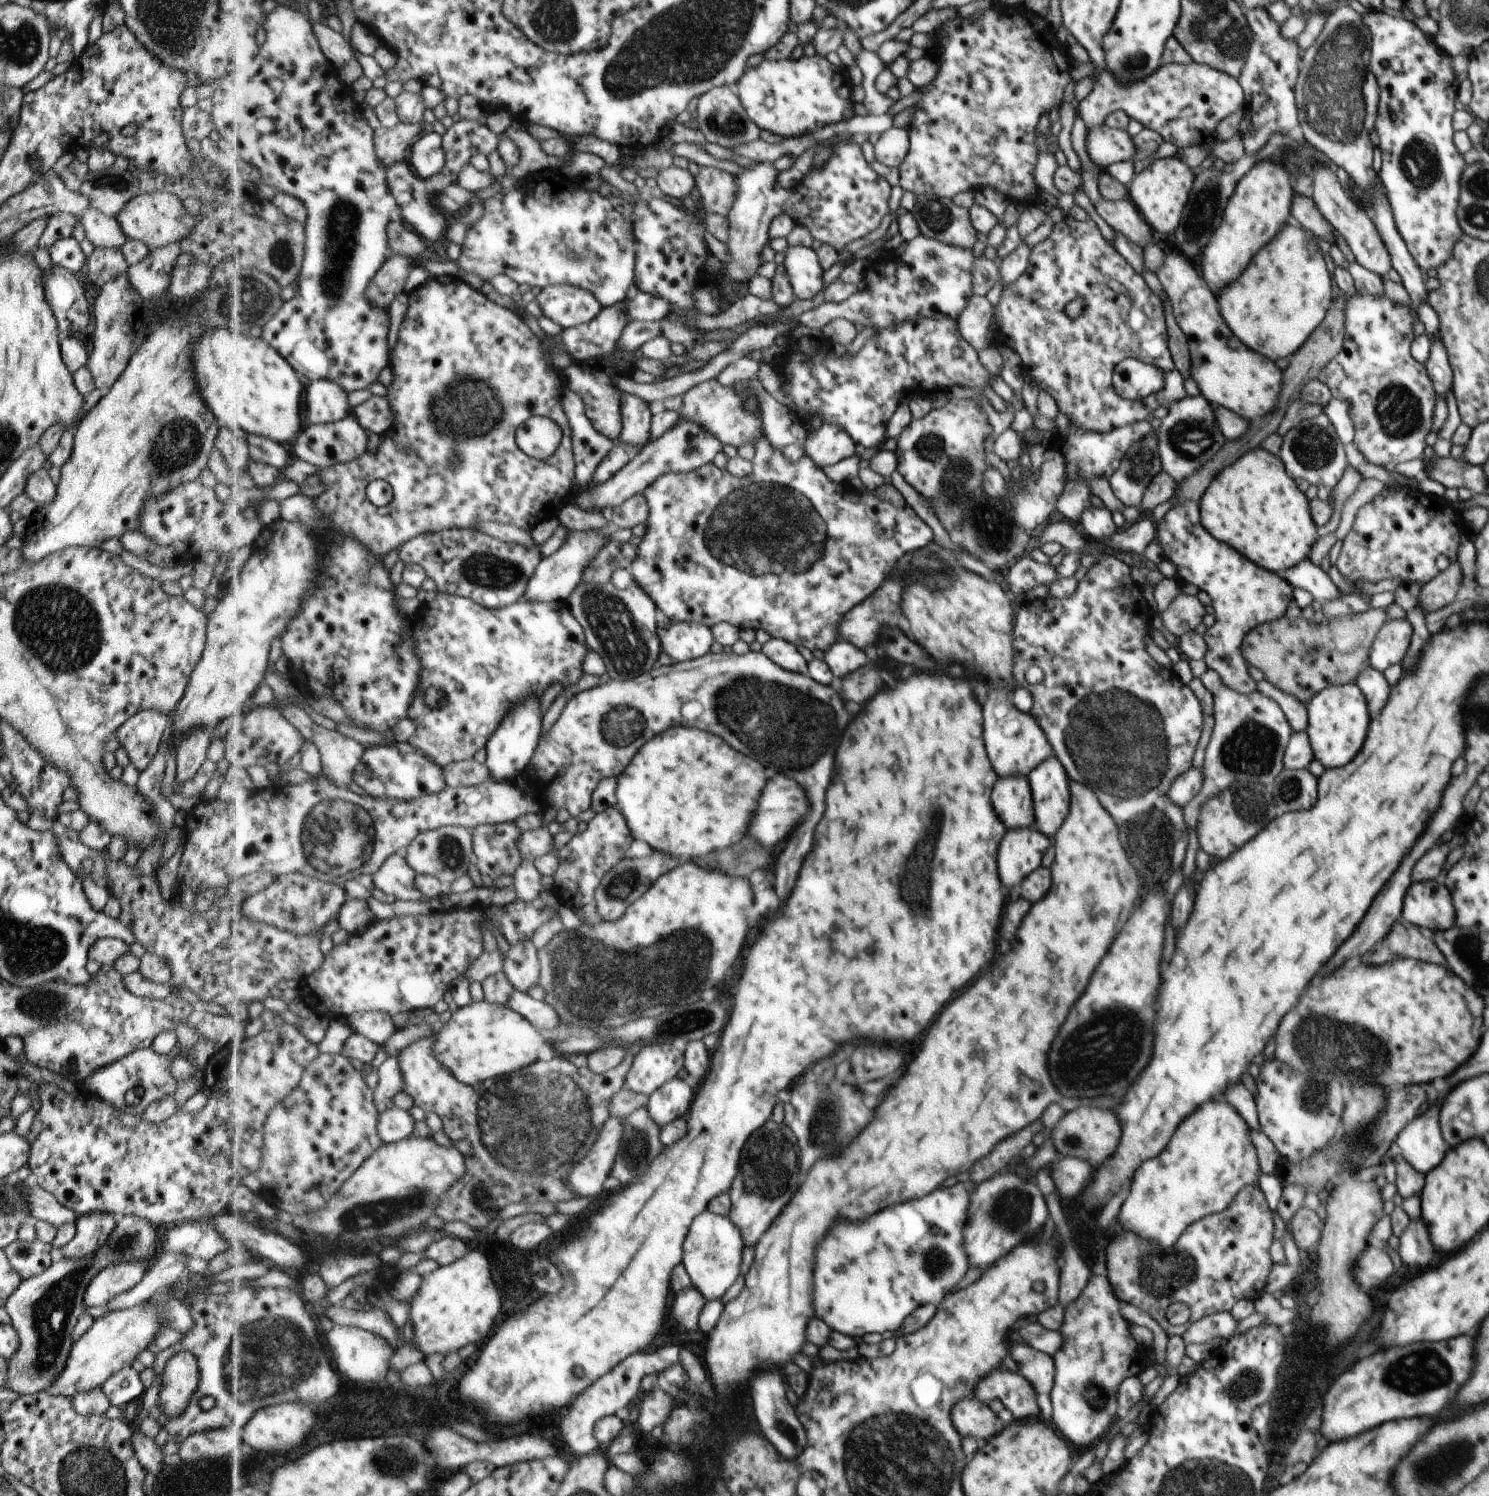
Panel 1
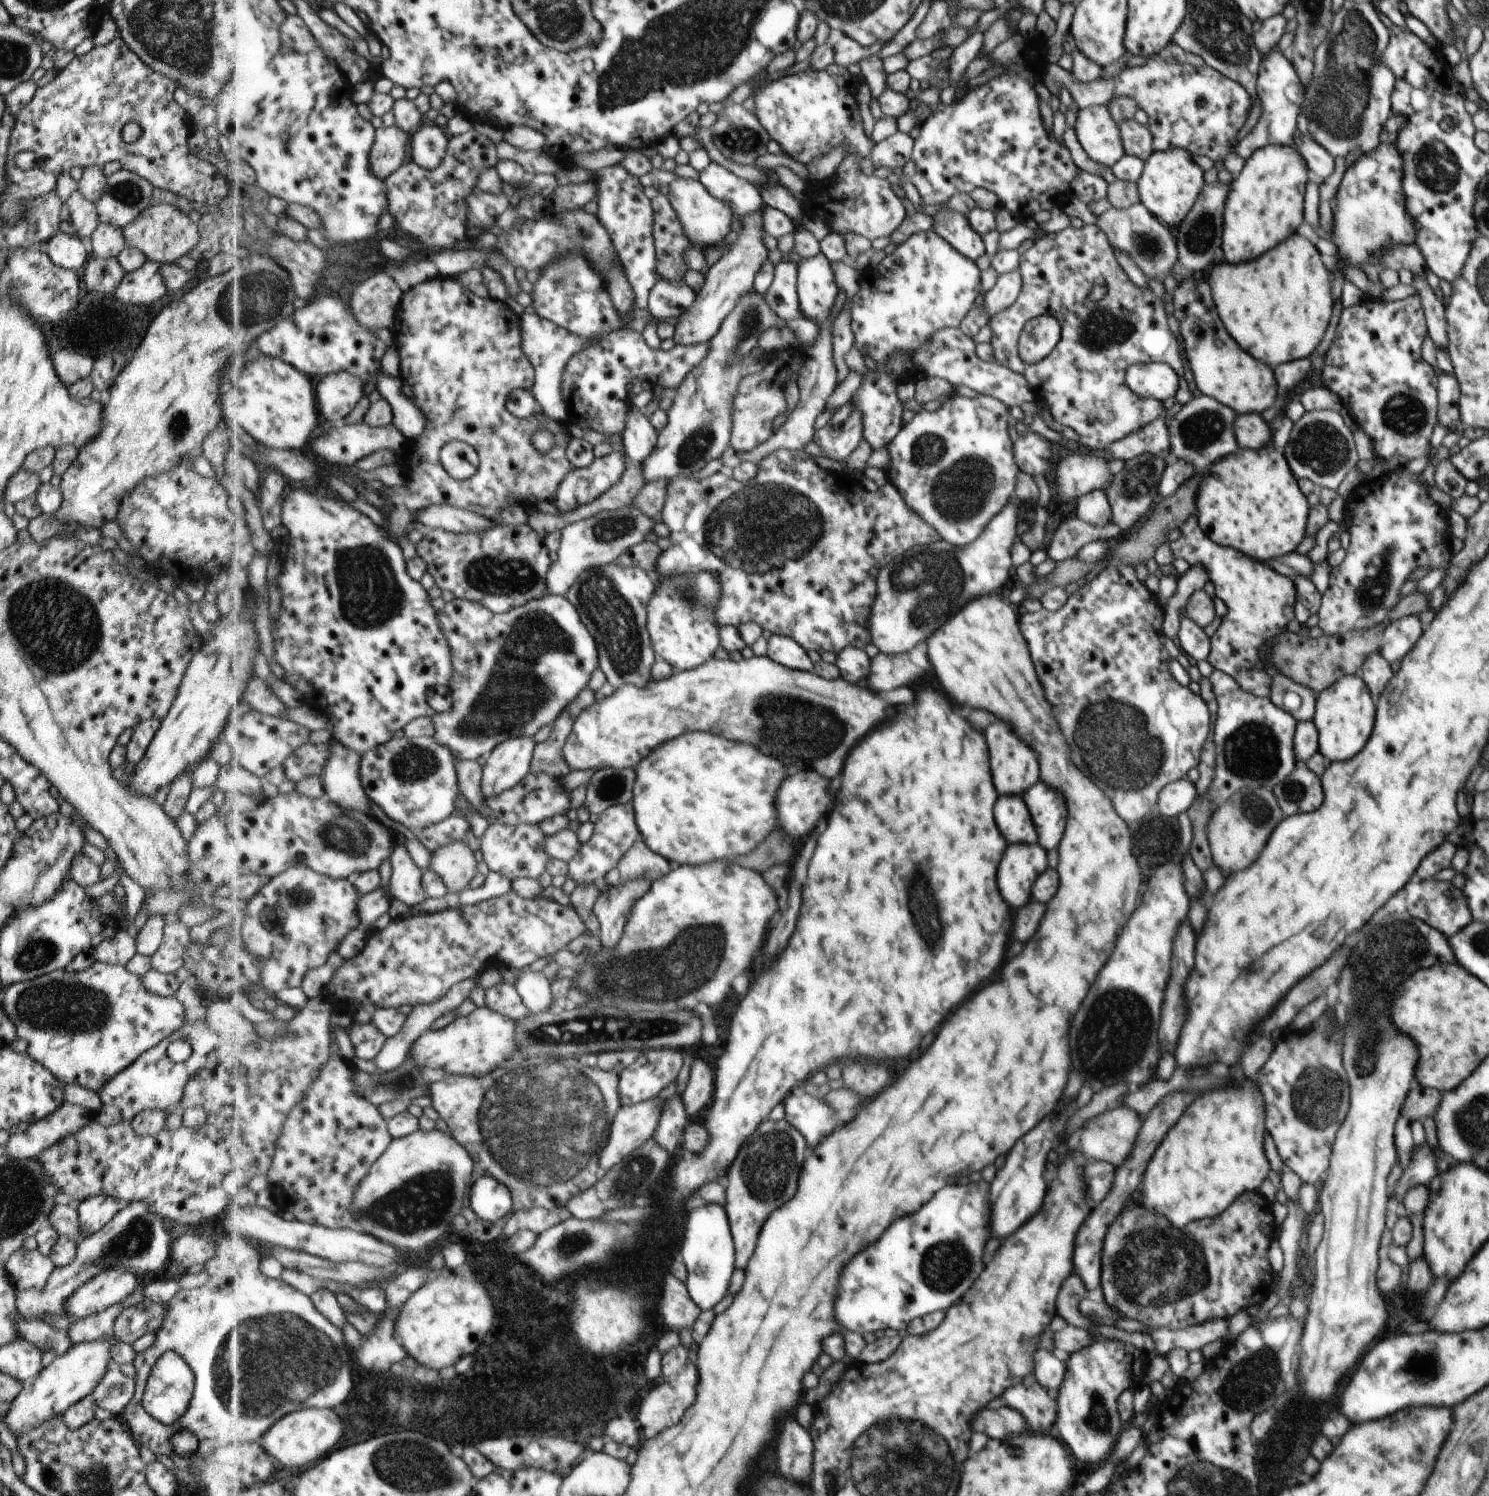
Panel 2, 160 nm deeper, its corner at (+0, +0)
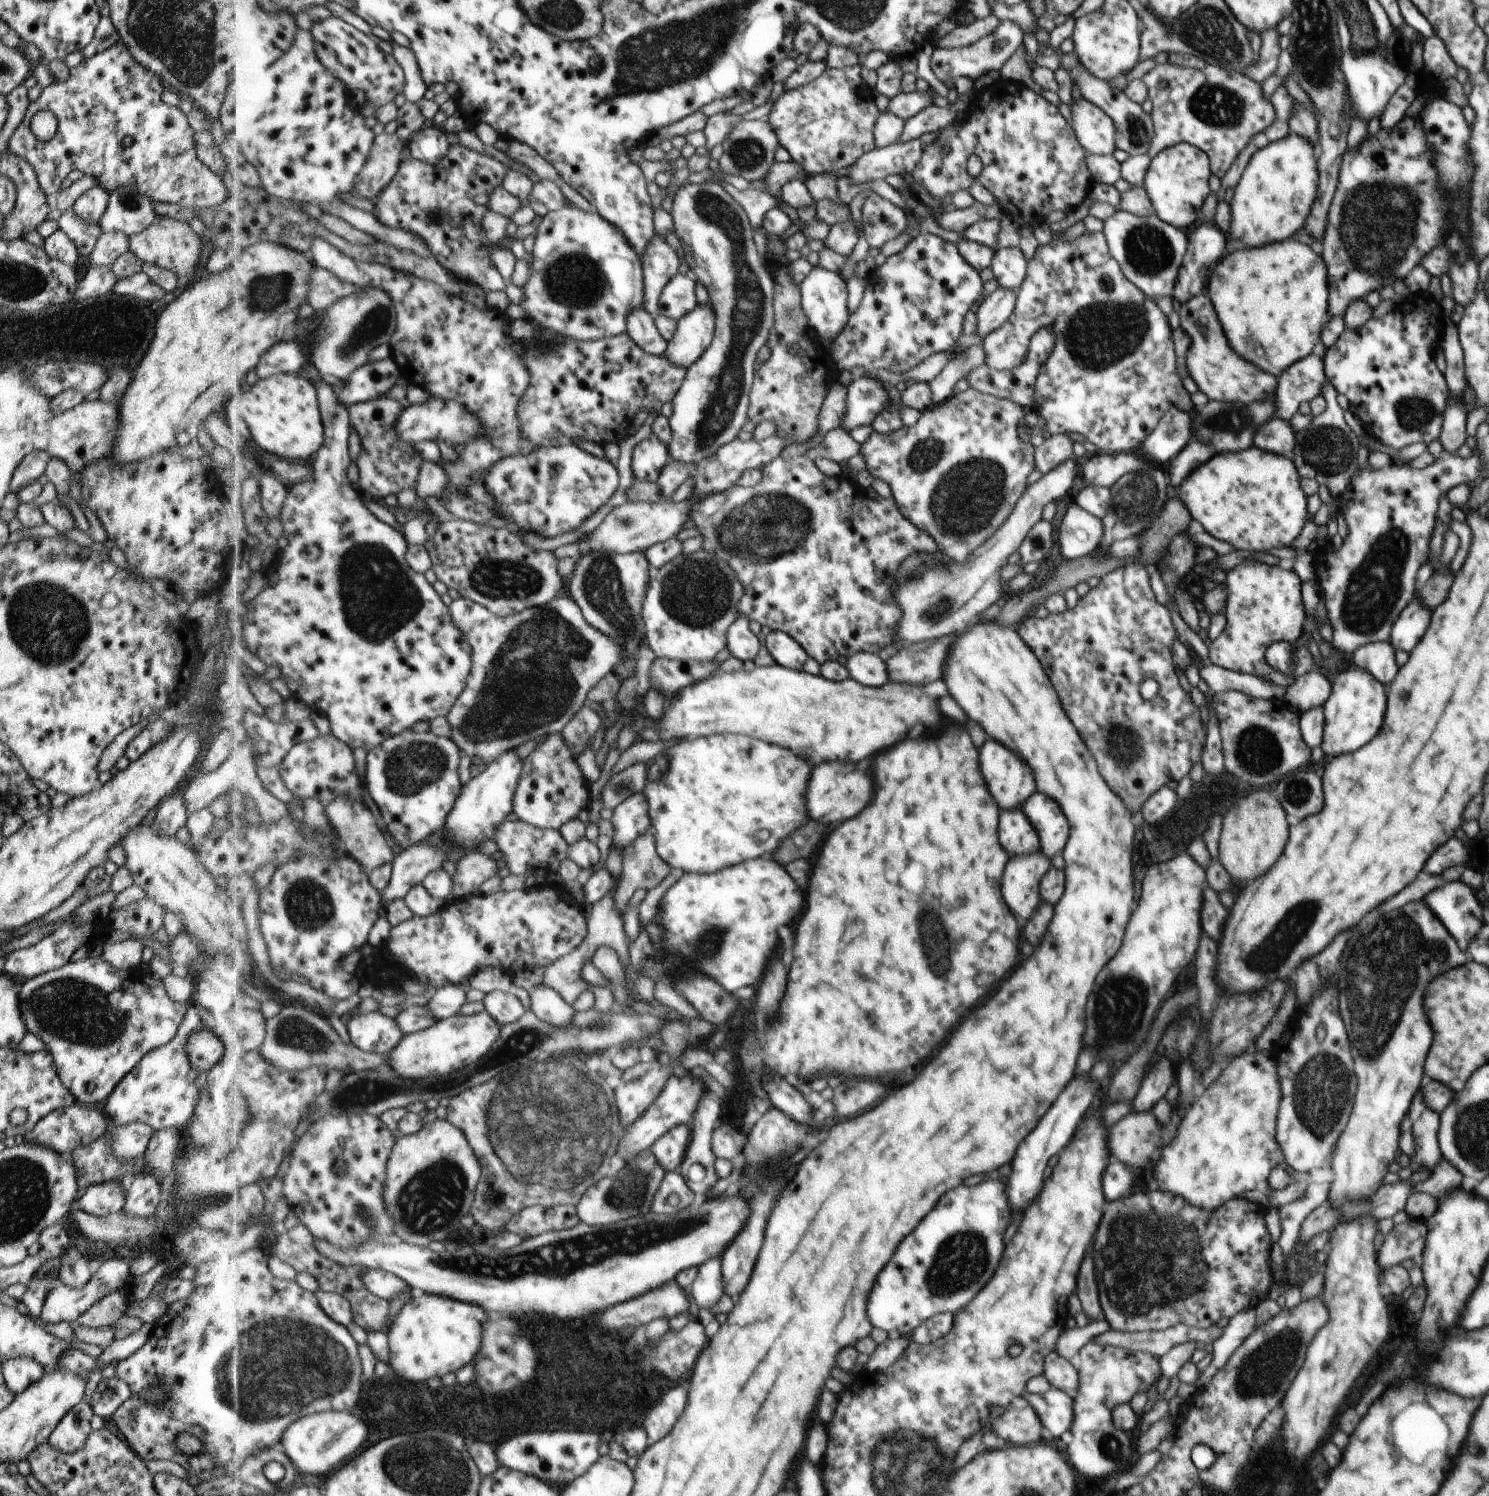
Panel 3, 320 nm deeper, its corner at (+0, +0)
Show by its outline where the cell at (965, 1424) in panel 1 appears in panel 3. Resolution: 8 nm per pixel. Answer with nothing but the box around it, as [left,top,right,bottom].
[993,1406,1045,1445]

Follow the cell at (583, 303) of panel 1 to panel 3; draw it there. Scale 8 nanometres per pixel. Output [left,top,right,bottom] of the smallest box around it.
[519,205,646,341]

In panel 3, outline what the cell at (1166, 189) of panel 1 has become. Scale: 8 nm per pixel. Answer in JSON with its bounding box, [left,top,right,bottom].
[1142,142,1209,229]

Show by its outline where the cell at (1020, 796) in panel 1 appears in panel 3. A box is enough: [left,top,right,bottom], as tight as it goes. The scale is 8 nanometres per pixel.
[999,808,1040,855]

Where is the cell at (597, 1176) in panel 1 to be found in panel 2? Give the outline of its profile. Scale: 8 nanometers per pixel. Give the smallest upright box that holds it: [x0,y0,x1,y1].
[600,1099,665,1172]

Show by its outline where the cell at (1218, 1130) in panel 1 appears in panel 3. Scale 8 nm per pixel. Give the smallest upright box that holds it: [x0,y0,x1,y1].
[1155,1049,1281,1212]

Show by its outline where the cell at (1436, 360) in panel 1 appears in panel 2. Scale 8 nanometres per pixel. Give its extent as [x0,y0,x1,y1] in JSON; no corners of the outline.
[1438,372,1460,433]

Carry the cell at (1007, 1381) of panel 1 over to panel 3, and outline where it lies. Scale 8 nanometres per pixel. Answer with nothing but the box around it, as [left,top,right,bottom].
[1022,1387,1074,1439]

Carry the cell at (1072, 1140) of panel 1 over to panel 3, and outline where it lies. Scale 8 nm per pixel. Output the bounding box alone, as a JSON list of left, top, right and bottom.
[1109,1112,1159,1168]

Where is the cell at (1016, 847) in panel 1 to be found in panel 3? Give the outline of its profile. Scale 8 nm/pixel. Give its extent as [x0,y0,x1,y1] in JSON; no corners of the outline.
[1003,852,1049,918]

